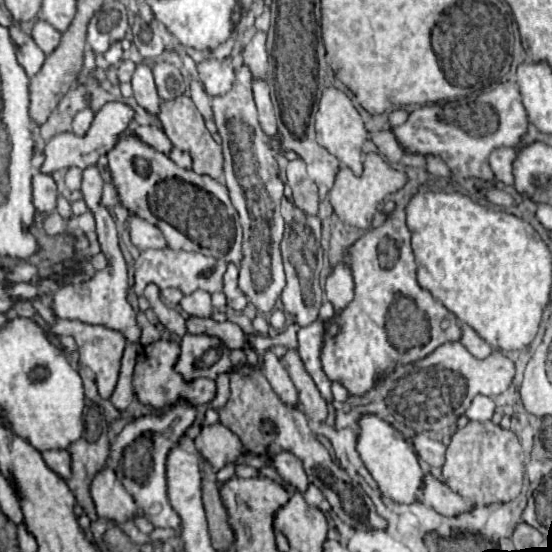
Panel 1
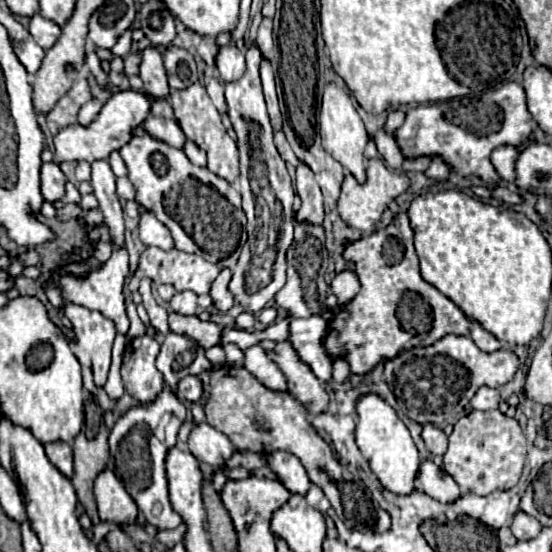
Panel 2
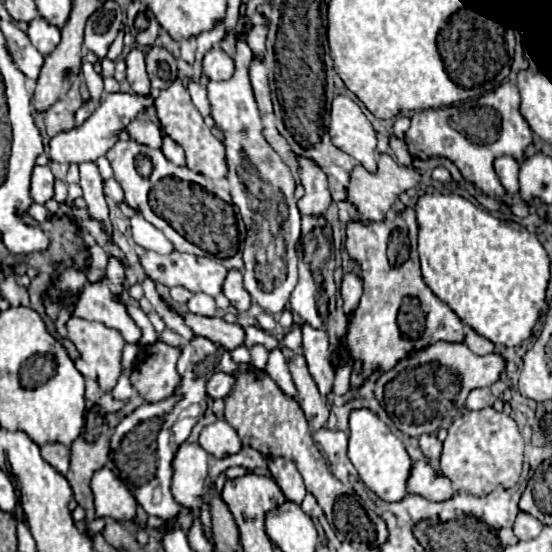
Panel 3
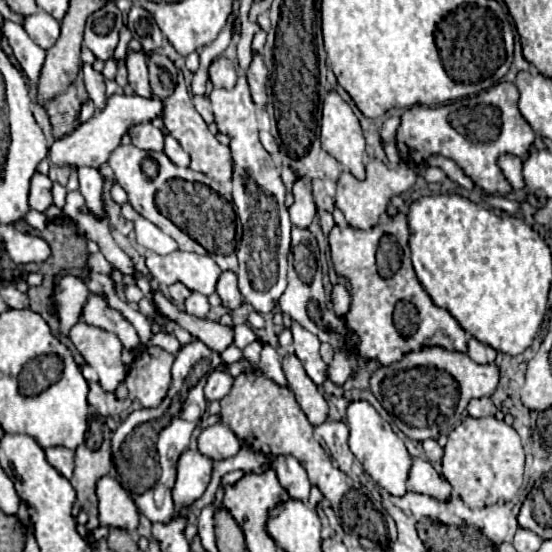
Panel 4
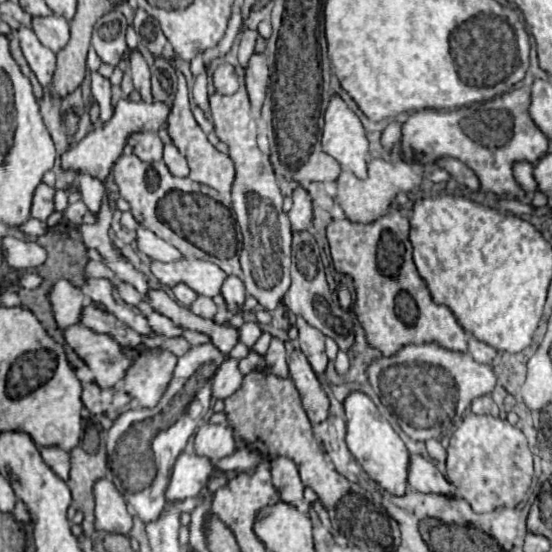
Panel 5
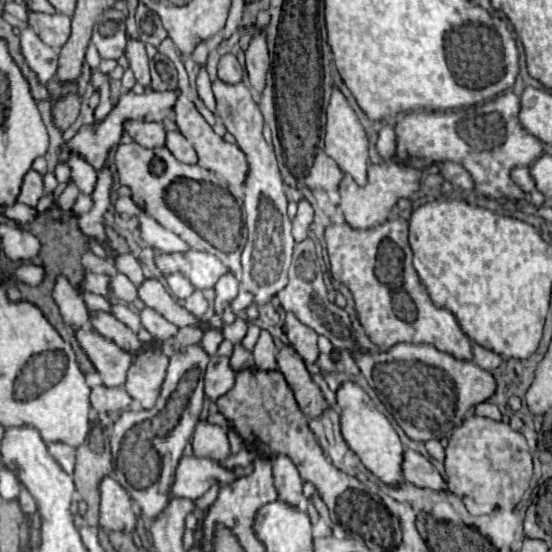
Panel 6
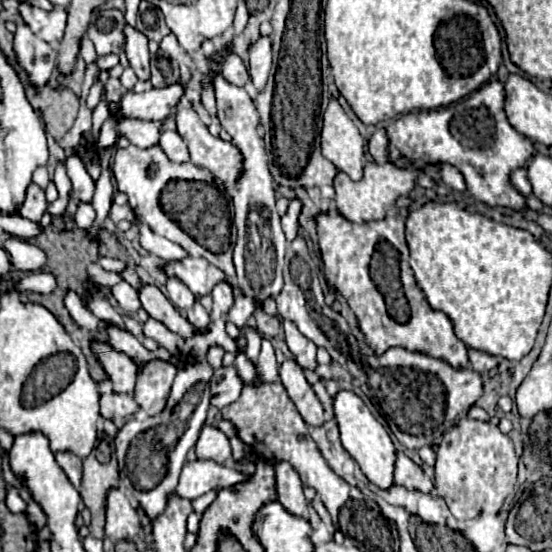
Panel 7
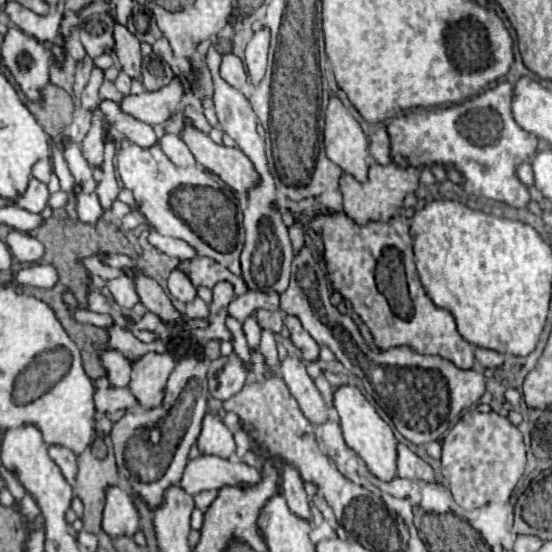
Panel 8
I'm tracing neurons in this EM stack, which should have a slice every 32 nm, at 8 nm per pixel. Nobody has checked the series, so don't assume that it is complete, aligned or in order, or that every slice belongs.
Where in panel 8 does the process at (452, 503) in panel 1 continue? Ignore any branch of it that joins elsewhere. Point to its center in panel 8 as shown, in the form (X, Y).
(411, 466)

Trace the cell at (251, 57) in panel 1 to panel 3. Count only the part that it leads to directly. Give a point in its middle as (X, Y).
(257, 38)

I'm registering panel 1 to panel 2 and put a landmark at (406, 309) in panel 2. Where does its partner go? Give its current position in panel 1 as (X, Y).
(399, 320)

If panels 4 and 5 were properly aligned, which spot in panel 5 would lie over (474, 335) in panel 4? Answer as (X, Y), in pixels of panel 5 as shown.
(473, 332)

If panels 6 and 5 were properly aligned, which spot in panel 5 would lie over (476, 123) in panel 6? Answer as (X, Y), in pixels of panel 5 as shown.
(484, 120)

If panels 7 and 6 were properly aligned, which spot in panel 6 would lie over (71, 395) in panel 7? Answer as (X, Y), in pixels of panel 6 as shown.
(63, 389)

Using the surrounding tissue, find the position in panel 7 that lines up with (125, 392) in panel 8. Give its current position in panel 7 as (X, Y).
(130, 399)

